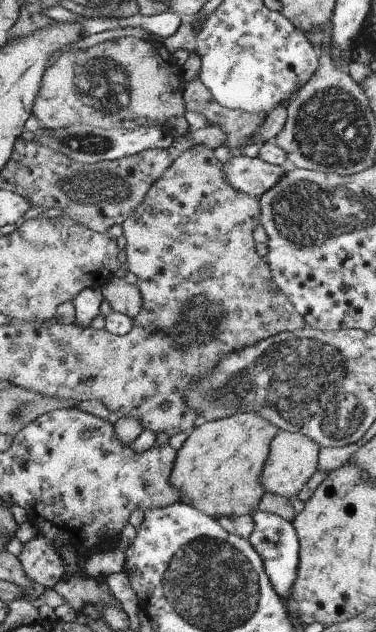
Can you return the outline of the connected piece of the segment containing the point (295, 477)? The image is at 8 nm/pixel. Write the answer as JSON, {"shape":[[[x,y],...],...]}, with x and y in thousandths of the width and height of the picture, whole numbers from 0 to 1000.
{"shape":[[[739,680],[721,695],[715,714],[691,747],[691,767],[699,778],[713,777],[723,783],[750,783],[761,788],[782,786],[843,744],[840,720],[848,709],[840,699],[809,687]]]}

